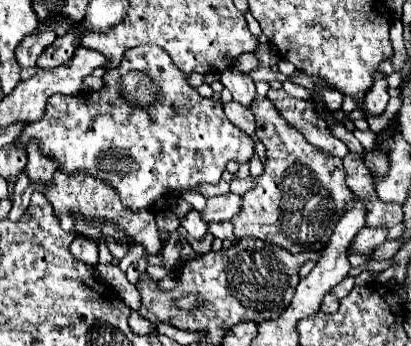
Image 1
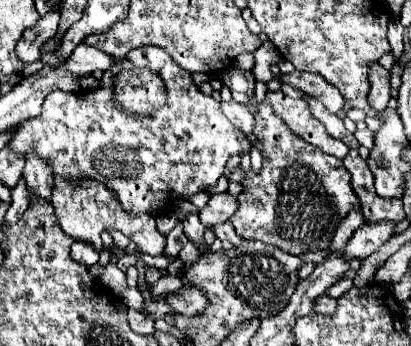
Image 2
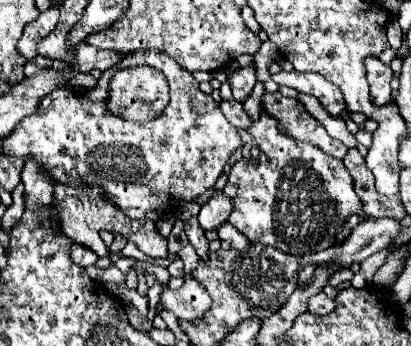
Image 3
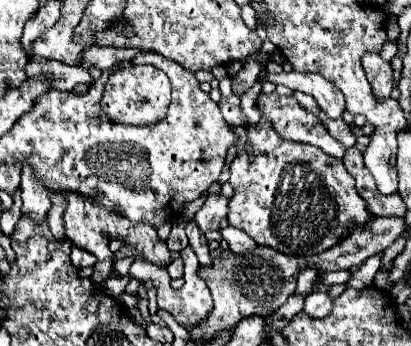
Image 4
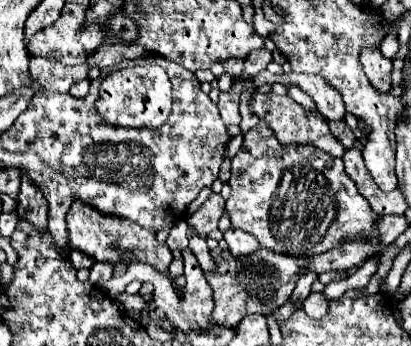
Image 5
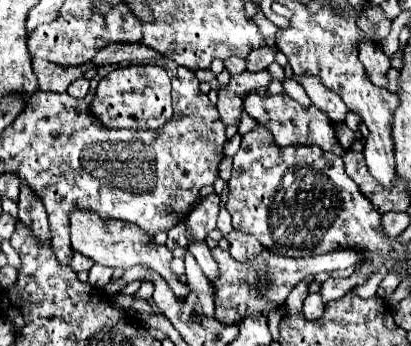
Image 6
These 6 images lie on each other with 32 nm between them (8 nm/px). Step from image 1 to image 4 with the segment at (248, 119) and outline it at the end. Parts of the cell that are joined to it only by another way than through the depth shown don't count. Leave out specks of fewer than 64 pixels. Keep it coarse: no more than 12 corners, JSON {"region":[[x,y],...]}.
{"region":[[222,96],[218,106],[230,126],[242,126],[240,96]]}

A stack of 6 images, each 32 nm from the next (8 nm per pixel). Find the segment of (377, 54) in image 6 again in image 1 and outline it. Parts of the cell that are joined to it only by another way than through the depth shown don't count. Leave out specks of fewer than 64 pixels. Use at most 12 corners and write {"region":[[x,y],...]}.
{"region":[[376,70],[374,84],[366,94],[366,114],[378,116],[386,110],[388,78]]}

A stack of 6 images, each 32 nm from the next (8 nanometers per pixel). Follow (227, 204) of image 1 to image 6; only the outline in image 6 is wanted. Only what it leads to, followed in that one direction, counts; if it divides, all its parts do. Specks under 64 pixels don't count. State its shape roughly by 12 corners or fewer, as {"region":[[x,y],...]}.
{"region":[[208,194],[184,220],[188,240],[216,228],[220,196]]}

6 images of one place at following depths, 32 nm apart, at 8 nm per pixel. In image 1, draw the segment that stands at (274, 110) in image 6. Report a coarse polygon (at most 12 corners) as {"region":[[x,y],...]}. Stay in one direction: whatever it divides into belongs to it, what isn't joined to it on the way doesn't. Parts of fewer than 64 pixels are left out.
{"region":[[282,88],[266,98],[312,146],[344,158],[346,144],[328,132],[308,100]]}

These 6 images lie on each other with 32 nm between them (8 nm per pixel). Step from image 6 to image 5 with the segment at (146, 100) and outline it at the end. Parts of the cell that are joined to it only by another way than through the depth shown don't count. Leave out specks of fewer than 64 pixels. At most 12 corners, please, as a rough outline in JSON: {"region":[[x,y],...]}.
{"region":[[158,64],[110,72],[96,110],[122,128],[168,120],[170,80]]}

